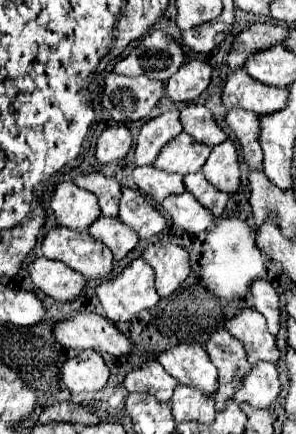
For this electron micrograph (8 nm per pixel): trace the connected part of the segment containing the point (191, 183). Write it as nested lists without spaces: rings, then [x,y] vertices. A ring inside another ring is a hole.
[[[201,171],[187,175],[187,177],[185,177],[185,187],[187,187],[187,191],[191,191],[191,193],[197,197],[197,201],[199,201],[203,207],[211,209],[215,217],[219,217],[219,215],[223,213],[223,209],[225,209],[225,205],[227,205],[227,201],[229,201],[229,193],[223,193],[223,191],[219,191],[217,187],[213,187],[213,185],[205,179],[205,175],[203,175]]]

